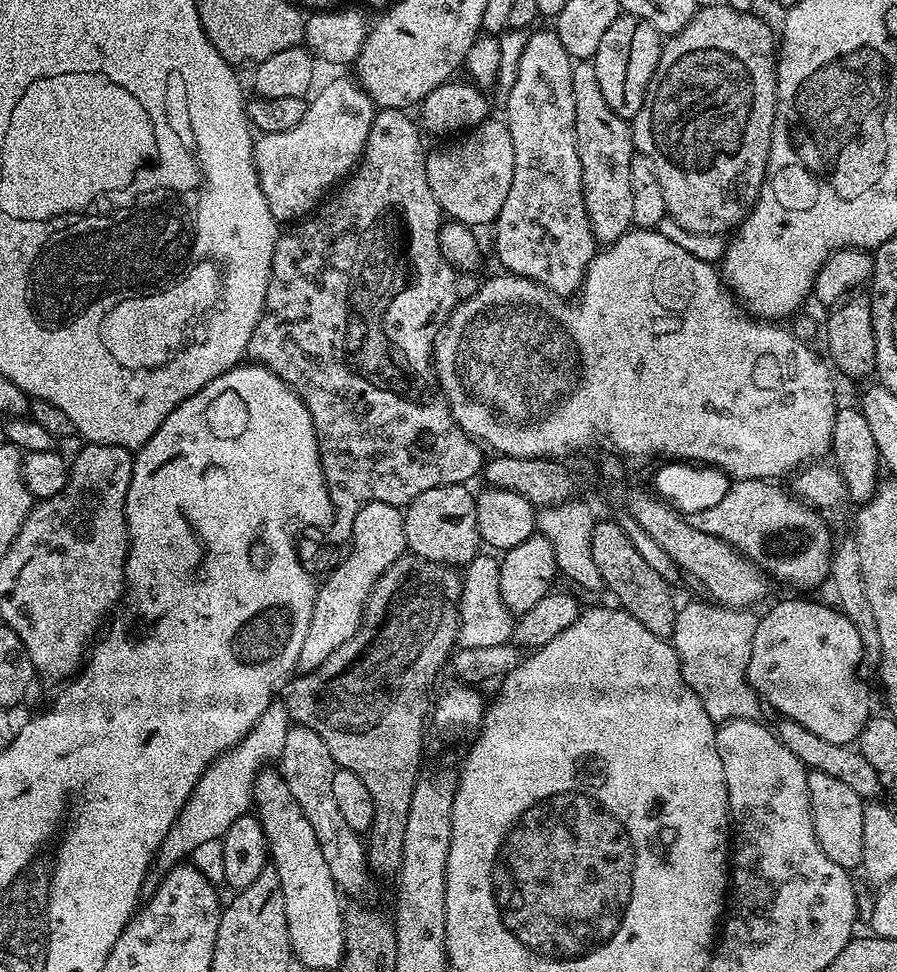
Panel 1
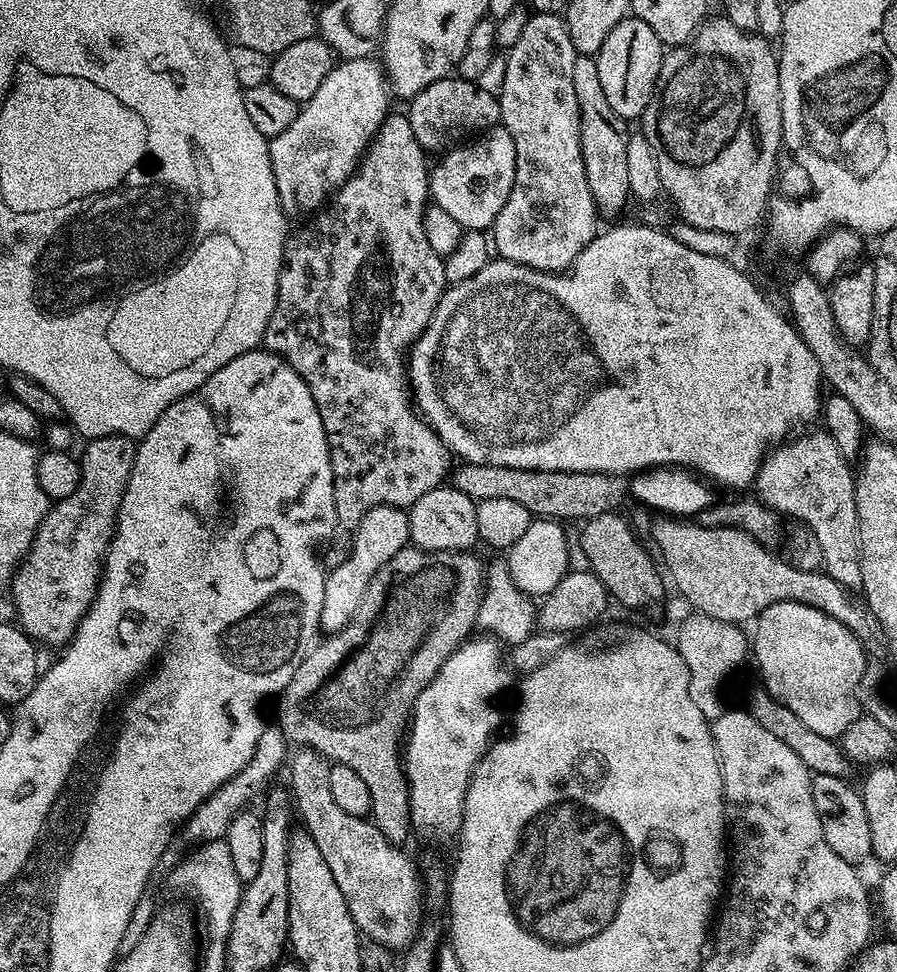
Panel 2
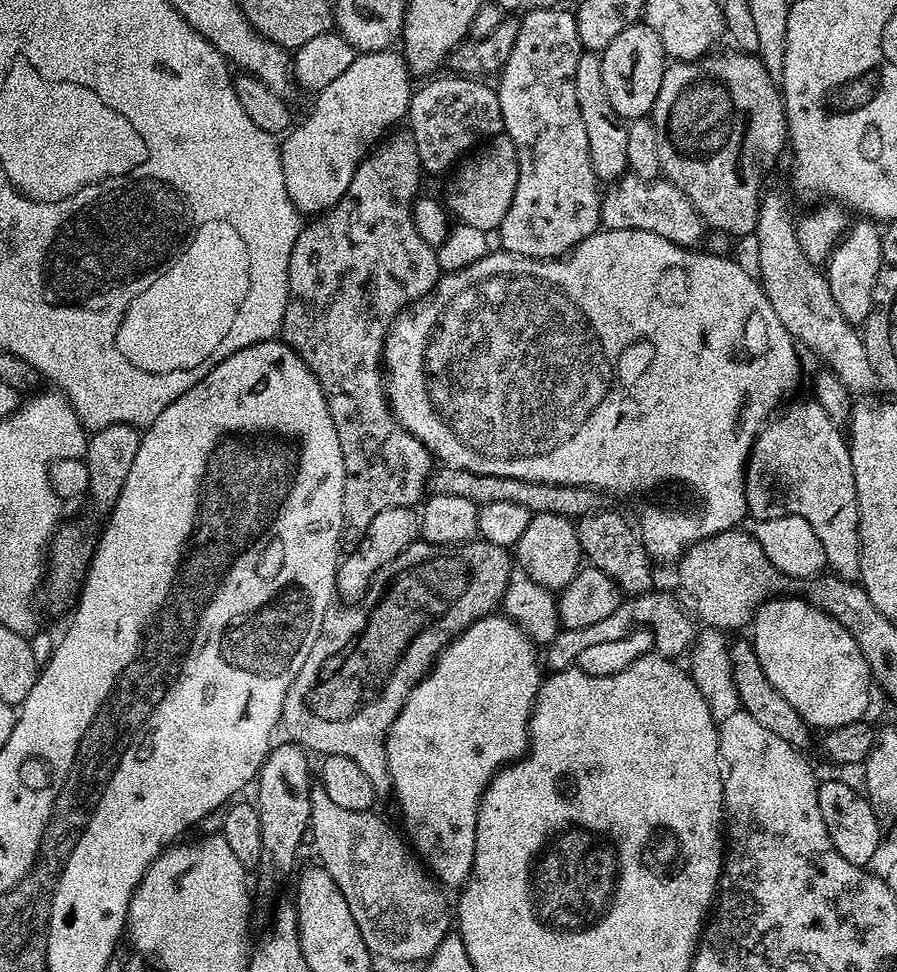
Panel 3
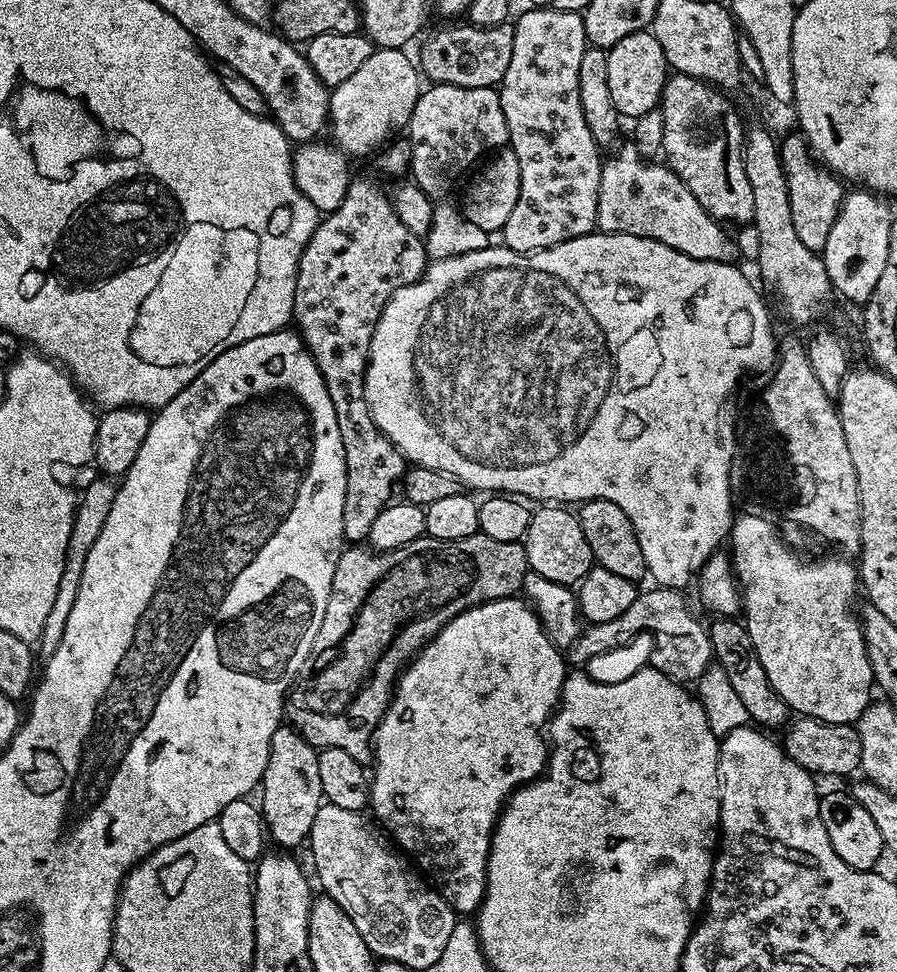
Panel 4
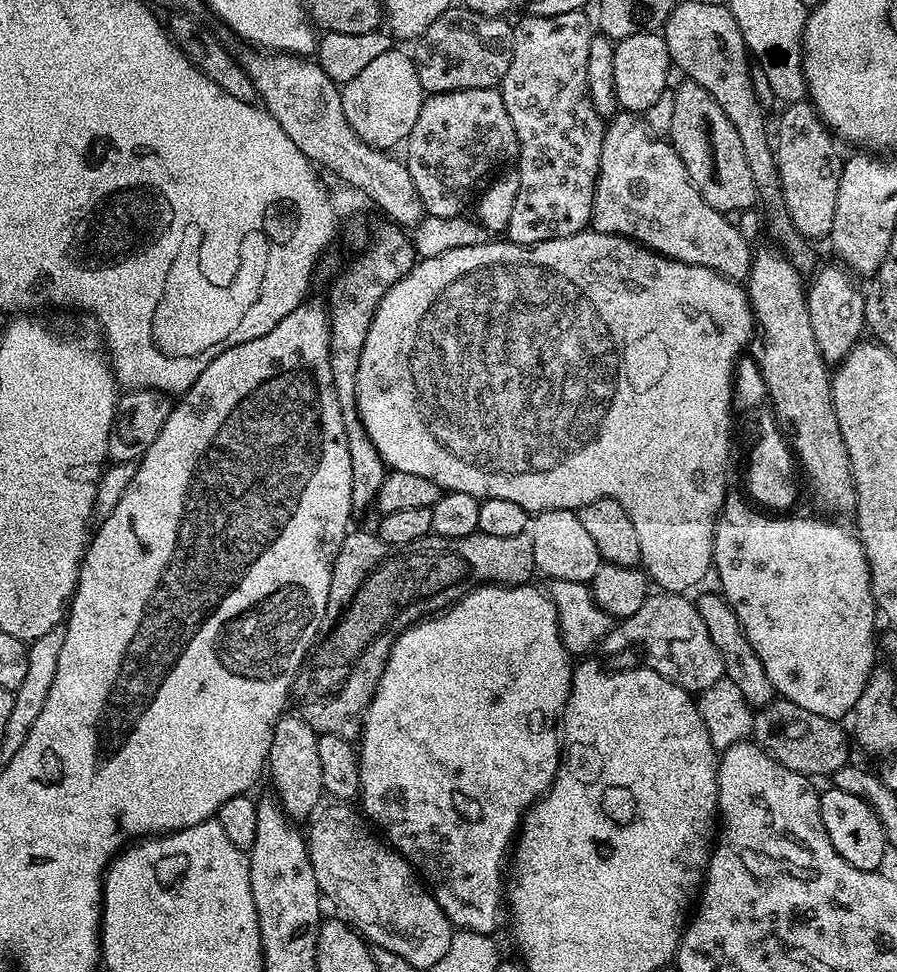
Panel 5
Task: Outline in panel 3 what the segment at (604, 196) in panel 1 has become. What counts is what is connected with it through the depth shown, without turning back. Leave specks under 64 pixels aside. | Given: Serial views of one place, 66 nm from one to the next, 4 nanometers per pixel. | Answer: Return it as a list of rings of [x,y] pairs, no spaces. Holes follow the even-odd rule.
[[[581,51],[578,66],[574,70],[574,95],[582,110],[582,122],[586,126],[586,138],[590,141],[590,164],[594,166],[597,181],[615,182],[628,172],[626,162],[626,134],[628,124],[610,106],[606,86],[602,83],[601,53]]]

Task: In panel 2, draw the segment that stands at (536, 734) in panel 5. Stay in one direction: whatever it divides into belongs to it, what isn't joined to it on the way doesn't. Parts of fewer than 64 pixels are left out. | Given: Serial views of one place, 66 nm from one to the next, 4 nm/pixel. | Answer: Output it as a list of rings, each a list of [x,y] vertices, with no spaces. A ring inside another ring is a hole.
[[[487,635],[469,638],[461,644],[460,649],[438,670],[434,682],[418,694],[416,705],[412,707],[410,723],[406,729],[406,739],[402,744],[404,772],[408,775],[410,790],[410,814],[412,827],[421,832],[428,840],[436,844],[451,845],[460,835],[464,799],[472,772],[476,764],[488,752],[496,731],[500,728],[500,712],[496,709],[496,699],[504,692],[508,684],[509,665],[501,641]]]

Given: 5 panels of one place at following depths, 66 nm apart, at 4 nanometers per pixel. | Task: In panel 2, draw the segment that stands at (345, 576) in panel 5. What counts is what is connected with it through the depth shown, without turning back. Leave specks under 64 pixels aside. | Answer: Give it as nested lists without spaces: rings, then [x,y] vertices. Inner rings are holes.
[[[415,546],[403,548],[370,582],[358,610],[352,615],[352,620],[340,632],[331,633],[328,640],[321,639],[309,651],[308,657],[294,670],[294,678],[286,685],[283,692],[279,693],[280,700],[280,720],[278,727],[284,732],[284,739],[296,746],[305,746],[307,749],[315,749],[321,756],[327,757],[332,764],[350,766],[350,770],[358,770],[358,775],[366,782],[366,787],[370,790],[372,799],[372,814],[370,820],[376,824],[378,830],[385,835],[386,839],[394,845],[403,845],[403,840],[408,835],[413,835],[412,815],[410,814],[410,790],[408,789],[408,775],[404,772],[404,762],[402,759],[402,741],[406,736],[406,729],[410,723],[412,707],[416,705],[418,694],[434,682],[438,670],[450,659],[454,653],[460,649],[461,644],[473,635],[476,628],[476,619],[480,603],[484,597],[484,577],[486,575],[485,561],[480,561],[475,556],[475,551],[465,550],[463,552],[427,552]]]

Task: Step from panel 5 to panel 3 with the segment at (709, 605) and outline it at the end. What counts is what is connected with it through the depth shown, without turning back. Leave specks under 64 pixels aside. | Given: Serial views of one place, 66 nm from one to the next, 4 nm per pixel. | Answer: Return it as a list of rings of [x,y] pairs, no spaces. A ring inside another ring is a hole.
[[[733,639],[728,645],[728,654],[735,688],[734,696],[737,701],[740,699],[739,707],[743,712],[750,714],[750,718],[755,718],[760,725],[766,726],[766,730],[778,734],[782,742],[790,742],[790,746],[801,750],[807,749],[807,744],[812,740],[811,734],[813,735],[810,726],[800,717],[798,710],[794,710],[794,706],[790,706],[790,702],[786,702],[786,698],[782,698],[782,694],[774,690],[770,678],[766,678],[766,670],[762,670],[762,662],[758,662],[758,654],[751,639]]]

